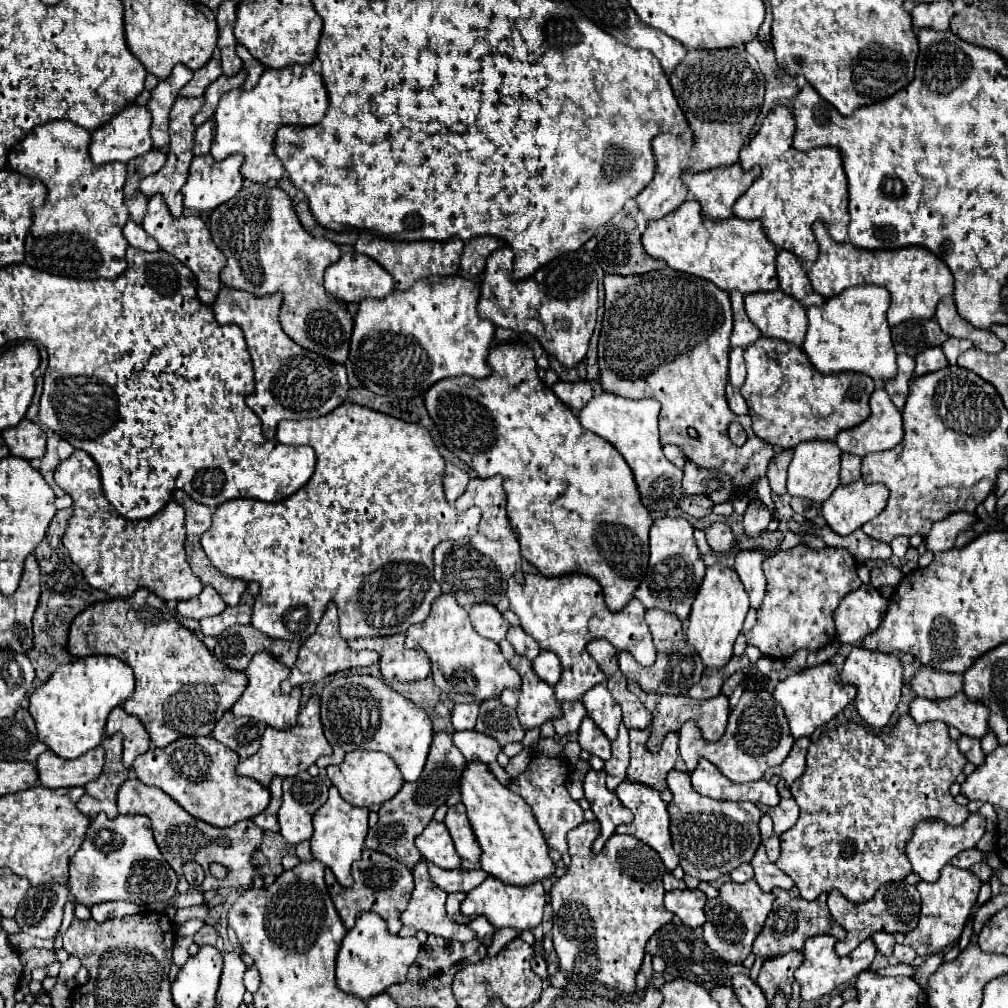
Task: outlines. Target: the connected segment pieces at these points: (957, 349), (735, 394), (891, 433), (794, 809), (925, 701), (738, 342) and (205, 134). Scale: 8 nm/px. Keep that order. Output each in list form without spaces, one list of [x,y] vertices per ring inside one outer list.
[[[948,338],[948,340],[942,344],[942,350],[944,350],[944,354],[946,354],[948,362],[950,362],[950,364],[956,364],[956,358],[958,358],[964,350],[968,350],[968,348],[972,348],[972,346],[974,346],[974,344],[972,344],[970,340]]]
[[[732,384],[726,386],[726,398],[728,398],[728,406],[730,406],[730,410],[732,410],[734,414],[738,414],[738,416],[748,414],[748,404],[746,404],[746,400],[742,398],[740,390],[734,388]]]
[[[882,388],[874,390],[870,410],[872,414],[862,424],[836,436],[842,452],[864,458],[870,452],[884,452],[902,442],[902,416]]]
[[[780,780],[778,792],[780,792],[780,804],[778,804],[778,806],[774,806],[774,808],[760,806],[760,808],[762,808],[766,814],[772,816],[772,820],[774,820],[774,832],[782,834],[782,832],[786,832],[788,828],[794,826],[794,822],[796,822],[796,818],[798,818],[798,804],[796,804],[796,800],[792,798],[790,790],[786,788],[784,780]]]
[[[962,692],[944,700],[918,696],[910,704],[910,714],[918,724],[940,720],[948,726],[956,726],[962,734],[972,738],[982,738],[988,732],[988,706],[982,702],[972,702]]]
[[[730,292],[730,300],[732,300],[732,312],[734,312],[734,332],[732,332],[732,346],[748,346],[752,342],[756,342],[762,334],[760,330],[746,318],[744,312],[744,296],[740,292]]]
[[[212,120],[204,122],[204,124],[196,130],[196,138],[194,138],[194,156],[204,156],[204,154],[210,152],[212,130],[214,130],[214,122],[212,122]]]

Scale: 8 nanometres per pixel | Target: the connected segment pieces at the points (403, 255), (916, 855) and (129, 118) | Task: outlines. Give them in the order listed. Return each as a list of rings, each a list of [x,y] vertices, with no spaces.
[[[362,232],[354,250],[360,254],[368,254],[374,258],[384,270],[388,270],[394,278],[394,286],[398,290],[408,290],[416,280],[428,278],[428,276],[454,276],[460,268],[460,256],[462,256],[464,242],[460,238],[450,238],[448,242],[436,242],[436,240],[420,240],[420,242],[394,242],[382,236],[366,234]]]
[[[970,814],[968,820],[960,826],[948,826],[946,822],[924,822],[920,826],[916,826],[912,838],[908,840],[908,860],[912,864],[912,870],[926,882],[936,882],[940,878],[940,870],[944,868],[944,864],[948,864],[958,852],[974,848],[978,844],[978,840],[984,834],[984,826],[986,826],[986,818],[980,814]]]
[[[138,104],[126,106],[122,112],[112,116],[112,120],[108,120],[104,126],[100,126],[92,132],[92,142],[90,142],[92,162],[94,164],[108,164],[108,162],[124,162],[126,164],[128,160],[152,150],[150,122],[152,122],[152,118],[148,114],[146,106],[138,106]]]

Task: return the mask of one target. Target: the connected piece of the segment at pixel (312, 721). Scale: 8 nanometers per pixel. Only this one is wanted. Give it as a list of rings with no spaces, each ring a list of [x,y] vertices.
[[[312,696],[306,702],[306,706],[300,708],[296,726],[292,730],[266,728],[266,732],[262,734],[260,750],[254,756],[246,758],[246,760],[240,760],[236,772],[240,776],[250,776],[250,778],[258,780],[262,786],[270,786],[274,776],[280,776],[280,778],[294,776],[298,772],[308,770],[320,756],[330,756],[330,754],[332,754],[332,746],[324,738],[322,722],[320,722],[320,698]]]

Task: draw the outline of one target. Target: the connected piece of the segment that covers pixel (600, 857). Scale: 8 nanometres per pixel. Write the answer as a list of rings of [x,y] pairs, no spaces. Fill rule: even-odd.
[[[582,822],[568,834],[568,846],[570,846],[570,868],[566,870],[564,876],[560,876],[550,894],[552,894],[552,910],[554,910],[554,928],[552,928],[552,940],[554,940],[554,950],[560,962],[560,968],[566,970],[572,976],[600,982],[608,988],[616,988],[622,994],[632,994],[634,992],[634,976],[642,964],[644,958],[644,948],[650,940],[650,936],[660,930],[666,922],[672,920],[672,912],[664,908],[664,886],[662,886],[662,876],[666,874],[664,864],[660,862],[660,856],[656,850],[640,842],[638,838],[632,836],[620,836],[614,834],[604,850],[600,854],[592,854],[592,842],[596,834],[600,832],[598,822]],[[592,944],[594,946],[594,956],[580,956],[580,946]]]

